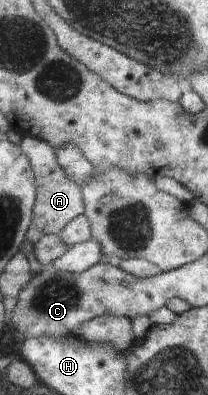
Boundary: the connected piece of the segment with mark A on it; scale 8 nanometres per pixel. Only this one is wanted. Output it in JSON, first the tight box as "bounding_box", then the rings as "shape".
{"bounding_box":[19,136,86,245],"shape":[[[23,136],[19,147],[32,163],[32,171],[35,171],[36,177],[36,191],[39,192],[35,214],[32,215],[31,229],[28,230],[28,241],[35,245],[43,235],[59,234],[72,219],[84,214],[86,206],[83,203],[82,187],[64,175],[51,144],[37,137]]]}

